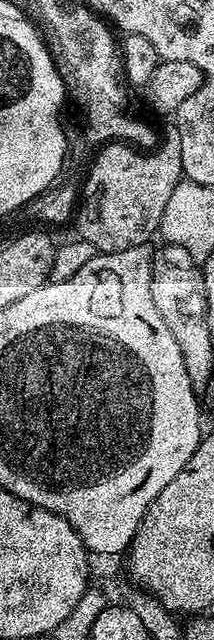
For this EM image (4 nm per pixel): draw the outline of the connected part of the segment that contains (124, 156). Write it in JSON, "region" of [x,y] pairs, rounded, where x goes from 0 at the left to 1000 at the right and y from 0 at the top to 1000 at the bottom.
{"region":[[[818,198],[785,202],[785,209],[766,208],[757,219],[738,230],[706,236],[659,236],[650,231],[621,230],[598,223],[505,223],[481,228],[449,241],[449,253],[411,264],[411,278],[397,280],[393,289],[383,283],[383,300],[364,308],[364,325],[346,333],[346,347],[355,345],[355,358],[369,375],[421,380],[435,391],[463,392],[472,397],[500,398],[509,395],[547,395],[551,392],[589,392],[593,389],[631,389],[636,383],[664,381],[696,375],[706,364],[724,366],[748,355],[748,344],[757,342],[762,330],[776,325],[776,317],[790,316],[794,305],[808,303],[813,295],[836,289],[860,277],[860,263],[850,261],[850,223],[832,217],[832,205]]]}

